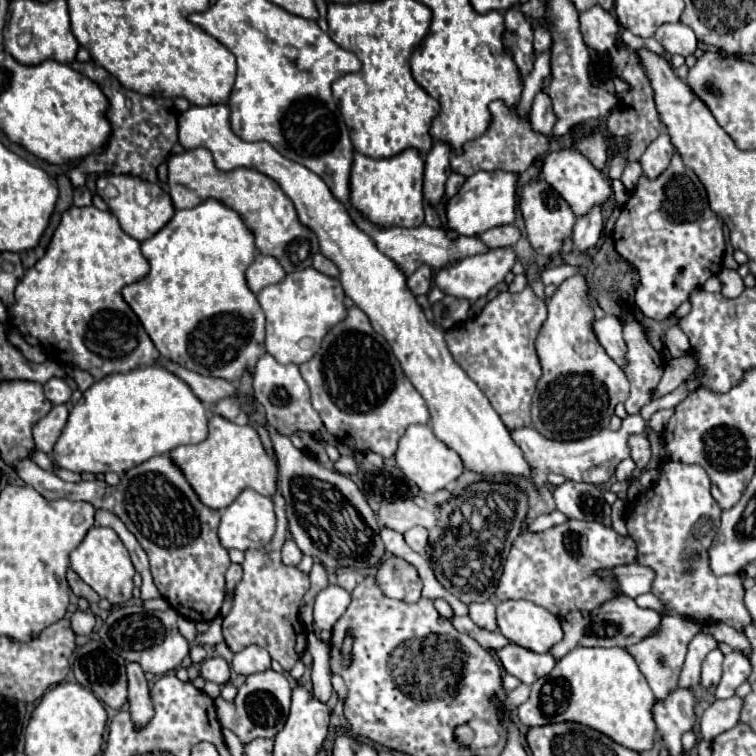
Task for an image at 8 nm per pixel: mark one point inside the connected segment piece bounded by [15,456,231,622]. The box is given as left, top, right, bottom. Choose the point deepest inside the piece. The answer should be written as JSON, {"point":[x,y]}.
{"point":[179,533]}

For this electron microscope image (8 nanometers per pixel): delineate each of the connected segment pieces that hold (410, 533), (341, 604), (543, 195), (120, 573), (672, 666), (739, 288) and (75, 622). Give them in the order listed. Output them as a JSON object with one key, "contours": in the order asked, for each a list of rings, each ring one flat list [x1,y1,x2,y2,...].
{"contours":[[[415,526,415,528,407,530,403,536,405,536,405,542,407,542,415,552,419,552,419,554,425,552,425,546,427,546,427,530,425,530,425,528]],[[327,586,315,598,315,632,331,630,351,602,351,594,341,586]],[[529,180,525,186,521,186,519,208,521,208,523,220,525,220,525,228,527,228,531,246,543,256,557,254,561,250,563,238,571,236,571,228,577,220,569,208,569,204,561,198,561,194,555,192,545,180]],[[93,526,83,538,83,542,71,552,69,560,71,560,71,568,79,574,79,578,85,584,89,584,101,598,109,600,113,606,121,606,131,600,135,568,129,560,127,548,111,528]],[[665,616,665,620,661,622,661,632,657,632,657,636,649,636,641,640,641,644,633,644,633,648,629,648,629,654,637,660,639,670,647,678,657,700,665,700,671,692,677,690,677,680,681,674,681,666,685,662,687,646,699,632,701,624,695,620,689,620,685,616]],[[723,268,723,270,717,274,717,278,719,278,721,284,723,284,721,294,723,294,725,298,737,298,737,296,745,290,743,280,741,280,741,276,739,276,735,270]],[[77,610,73,616,71,616,71,630,77,634,77,636,87,636,91,634,95,626,95,616,91,612,81,612]]]}

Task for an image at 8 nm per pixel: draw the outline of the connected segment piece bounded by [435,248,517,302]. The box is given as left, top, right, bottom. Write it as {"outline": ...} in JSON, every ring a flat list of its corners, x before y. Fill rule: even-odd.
{"outline":[[495,248,487,254,477,254,477,256,469,256,465,260,461,260,459,264,451,264,447,268,441,268,435,276,435,284,449,296,455,298,467,298,471,302,483,298,493,286,497,286,499,282,505,280,505,274,513,268,517,256,513,254,511,248]]}

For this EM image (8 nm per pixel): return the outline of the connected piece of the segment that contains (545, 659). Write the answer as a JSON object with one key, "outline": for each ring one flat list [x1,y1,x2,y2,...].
{"outline":[[509,642,505,648,495,650,495,656,501,660,507,674,513,674,523,684,533,684,533,680,547,676,555,664,555,658,549,652,537,654,513,642]]}

